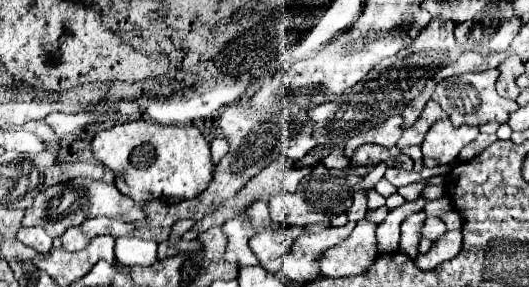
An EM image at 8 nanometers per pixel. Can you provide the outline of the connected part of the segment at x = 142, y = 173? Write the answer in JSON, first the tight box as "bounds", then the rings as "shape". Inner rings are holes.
{"bounds":[93,121,213,203],"shape":[[[131,121],[123,125],[115,125],[107,131],[99,131],[93,137],[93,155],[99,159],[105,167],[109,167],[115,173],[117,179],[117,189],[119,193],[125,193],[137,203],[143,203],[147,199],[193,199],[197,197],[203,189],[207,189],[209,181],[213,179],[213,163],[211,163],[211,153],[209,153],[209,143],[201,135],[201,131],[193,125],[189,127],[163,127],[157,123],[149,121]]]}

